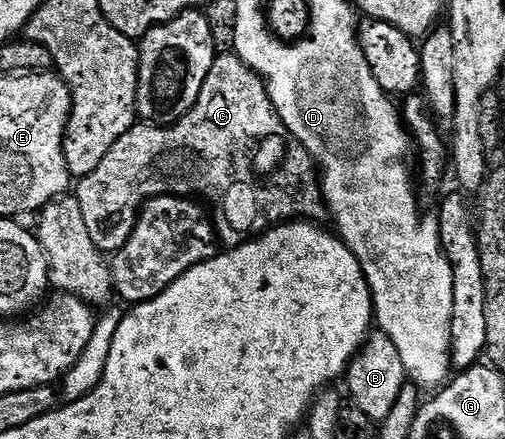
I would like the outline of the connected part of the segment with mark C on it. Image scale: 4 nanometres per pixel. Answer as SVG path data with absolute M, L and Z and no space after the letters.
M222 52L215 57L196 104L179 122L171 126L136 124L124 132L116 144L112 144L108 156L100 160L100 168L77 179L76 190L77 186L76 197L80 213L84 216L84 225L88 228L88 236L92 238L92 244L96 244L96 248L106 256L113 256L122 249L134 231L132 215L141 210L143 202L148 198L158 198L161 194L203 194L210 201L208 213L217 237L226 248L241 246L244 236L261 231L271 224L318 220L314 218L324 214L320 175L313 158L299 142L288 137L285 124L278 118L278 113L266 95L265 82L233 52Z

